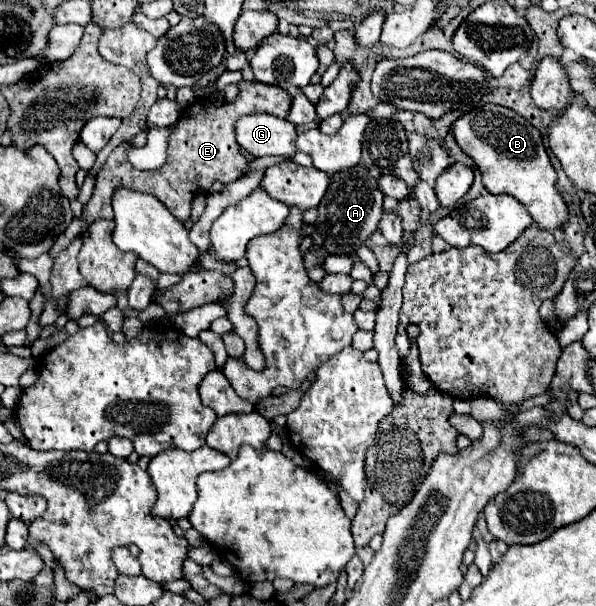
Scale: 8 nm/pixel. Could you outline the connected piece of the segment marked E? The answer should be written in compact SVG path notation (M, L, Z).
M241 80L239 94L235 102L215 102L207 96L197 98L189 108L185 108L183 116L171 126L169 136L169 148L167 148L167 162L157 170L137 170L127 160L127 148L129 144L121 144L111 152L105 166L97 174L97 184L91 200L83 206L83 220L85 224L93 224L99 218L113 218L111 208L111 196L117 188L147 192L153 196L159 196L159 200L171 210L171 214L177 216L177 220L185 222L191 214L191 202L197 194L209 194L211 184L215 180L221 182L233 182L247 170L247 158L241 154L239 144L235 142L235 130L233 124L243 114L251 112L269 112L279 118L287 118L291 110L293 98L287 90L275 86L275 84L259 84L257 80Z

